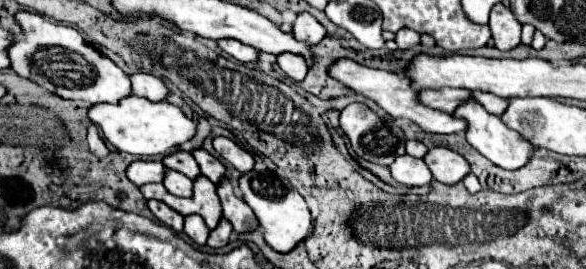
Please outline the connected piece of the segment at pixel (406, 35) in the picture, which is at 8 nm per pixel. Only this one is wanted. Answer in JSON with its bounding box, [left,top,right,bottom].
[395,29,421,49]

